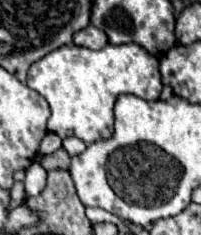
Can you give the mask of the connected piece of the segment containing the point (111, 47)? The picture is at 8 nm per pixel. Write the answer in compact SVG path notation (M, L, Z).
M107 44L101 50L61 46L31 64L27 86L37 90L51 106L47 130L61 138L75 136L85 144L113 134L113 104L119 94L157 100L163 88L159 60L137 44Z

